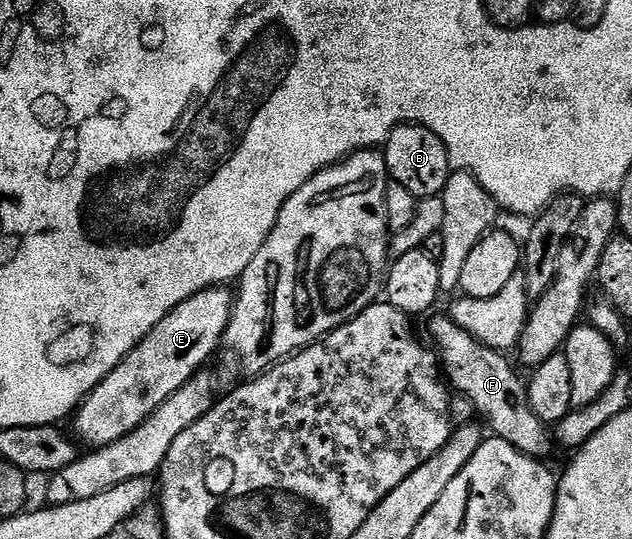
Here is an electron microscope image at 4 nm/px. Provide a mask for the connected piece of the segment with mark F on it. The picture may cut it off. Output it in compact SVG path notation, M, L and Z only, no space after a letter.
M449 316L429 318L430 337L433 348L440 358L440 369L455 394L468 398L474 404L475 414L486 416L489 432L495 437L512 443L524 455L535 459L546 459L552 446L552 433L538 418L528 403L527 382L518 378L510 366L505 352L489 349L470 333L461 329Z

